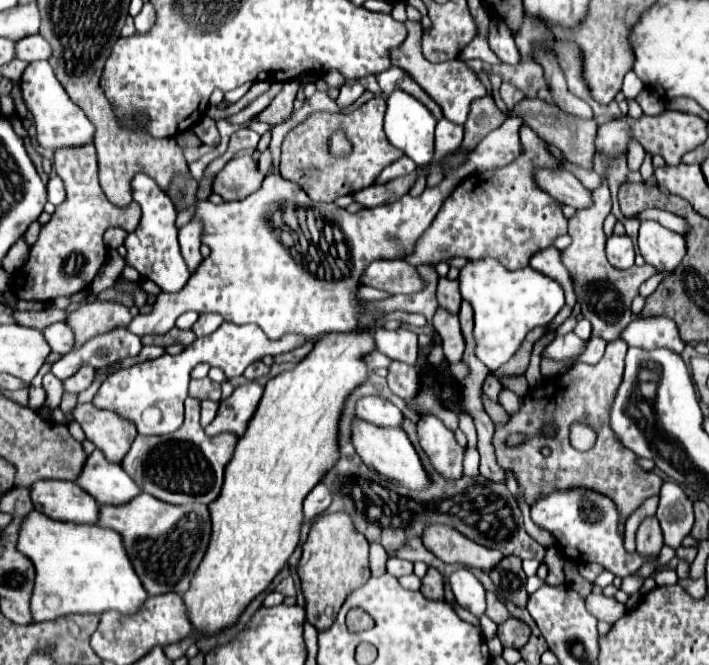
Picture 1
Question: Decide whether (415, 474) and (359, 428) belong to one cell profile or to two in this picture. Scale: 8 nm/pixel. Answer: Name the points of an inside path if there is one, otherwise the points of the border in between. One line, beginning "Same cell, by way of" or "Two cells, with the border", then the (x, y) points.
Same cell, by way of (386, 453)

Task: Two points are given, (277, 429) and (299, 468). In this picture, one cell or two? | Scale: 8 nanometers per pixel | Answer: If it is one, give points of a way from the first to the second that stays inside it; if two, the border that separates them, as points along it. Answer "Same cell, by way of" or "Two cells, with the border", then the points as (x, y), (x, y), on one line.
Same cell, by way of (287, 449)

